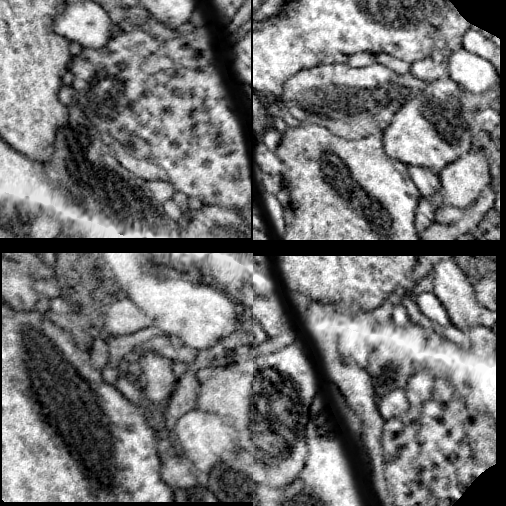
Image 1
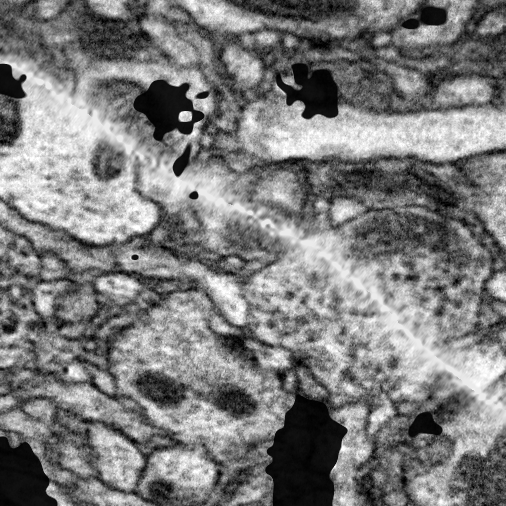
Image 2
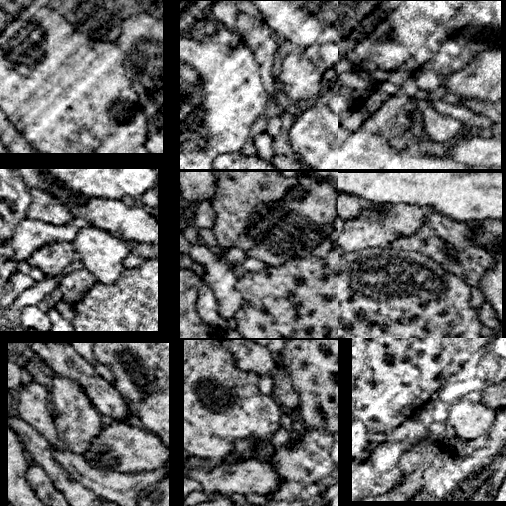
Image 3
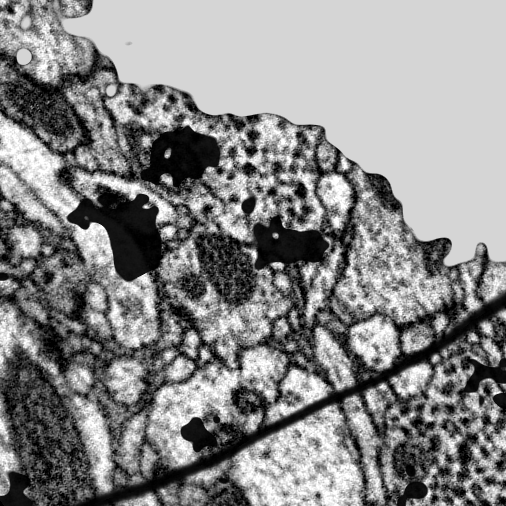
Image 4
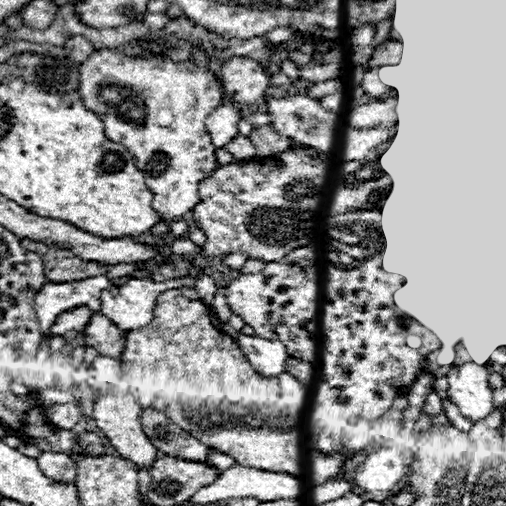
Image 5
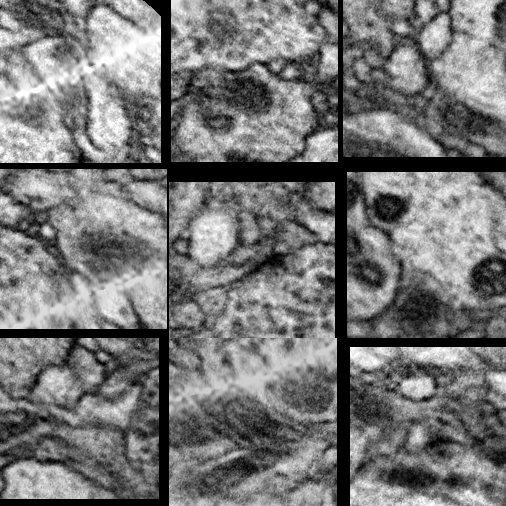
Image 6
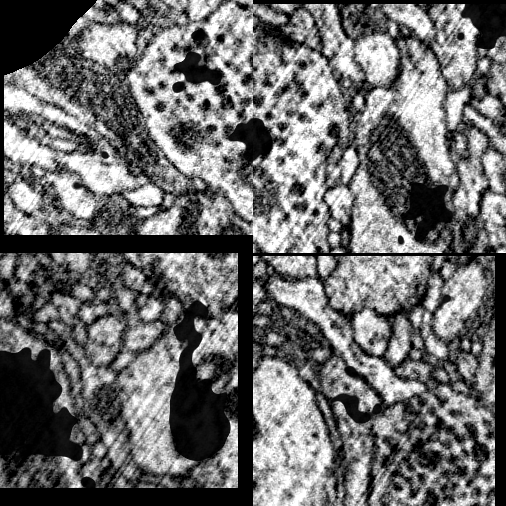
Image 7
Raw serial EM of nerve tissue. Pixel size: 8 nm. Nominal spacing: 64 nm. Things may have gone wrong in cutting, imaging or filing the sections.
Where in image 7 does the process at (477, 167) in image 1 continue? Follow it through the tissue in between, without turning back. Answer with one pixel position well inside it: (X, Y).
(464, 293)

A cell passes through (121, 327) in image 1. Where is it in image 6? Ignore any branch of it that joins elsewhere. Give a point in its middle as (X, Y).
(505, 382)

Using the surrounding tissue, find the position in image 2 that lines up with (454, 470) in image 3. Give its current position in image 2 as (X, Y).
(495, 426)

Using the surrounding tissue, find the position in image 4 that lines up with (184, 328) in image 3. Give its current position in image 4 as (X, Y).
(366, 258)

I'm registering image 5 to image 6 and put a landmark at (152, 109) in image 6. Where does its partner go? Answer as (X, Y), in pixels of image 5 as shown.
(80, 443)

